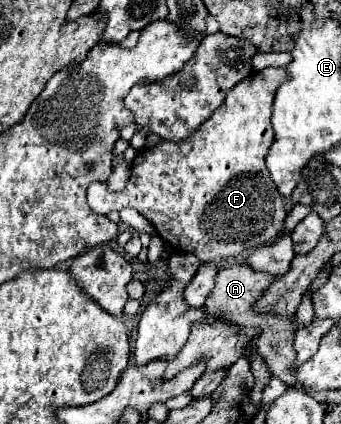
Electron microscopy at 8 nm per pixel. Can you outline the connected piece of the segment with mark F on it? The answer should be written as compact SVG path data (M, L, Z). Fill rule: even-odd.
M265 68L251 74L241 84L229 88L223 106L219 106L187 140L161 140L153 148L139 150L131 162L131 178L123 190L113 192L105 182L93 182L87 188L87 202L93 212L109 214L113 210L135 208L143 214L173 252L195 254L201 262L221 262L241 258L245 252L273 240L285 222L283 196L269 178L265 156L275 140L271 126L271 108L277 86L285 80L285 70Z

